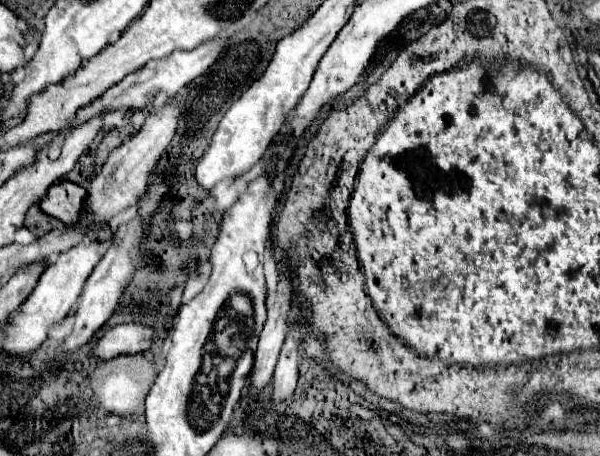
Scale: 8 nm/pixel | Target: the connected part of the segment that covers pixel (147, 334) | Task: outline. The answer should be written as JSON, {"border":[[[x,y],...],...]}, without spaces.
{"border":[[[124,323],[108,329],[92,353],[100,359],[112,359],[122,353],[140,353],[152,345],[152,331],[140,323]]]}

